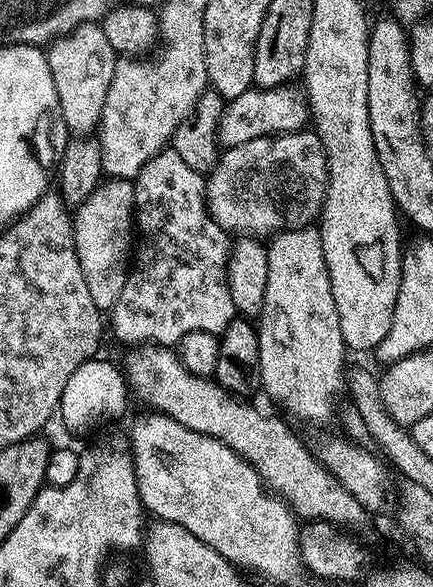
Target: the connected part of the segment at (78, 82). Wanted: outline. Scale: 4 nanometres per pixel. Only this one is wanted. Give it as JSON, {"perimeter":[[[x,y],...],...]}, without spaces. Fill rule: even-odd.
{"perimeter":[[[82,23],[70,35],[63,35],[48,44],[47,54],[51,77],[57,94],[56,110],[73,137],[89,137],[100,128],[103,101],[107,101],[107,89],[111,89],[111,77],[119,58],[111,49],[111,41],[103,37],[103,29],[97,23]]]}

